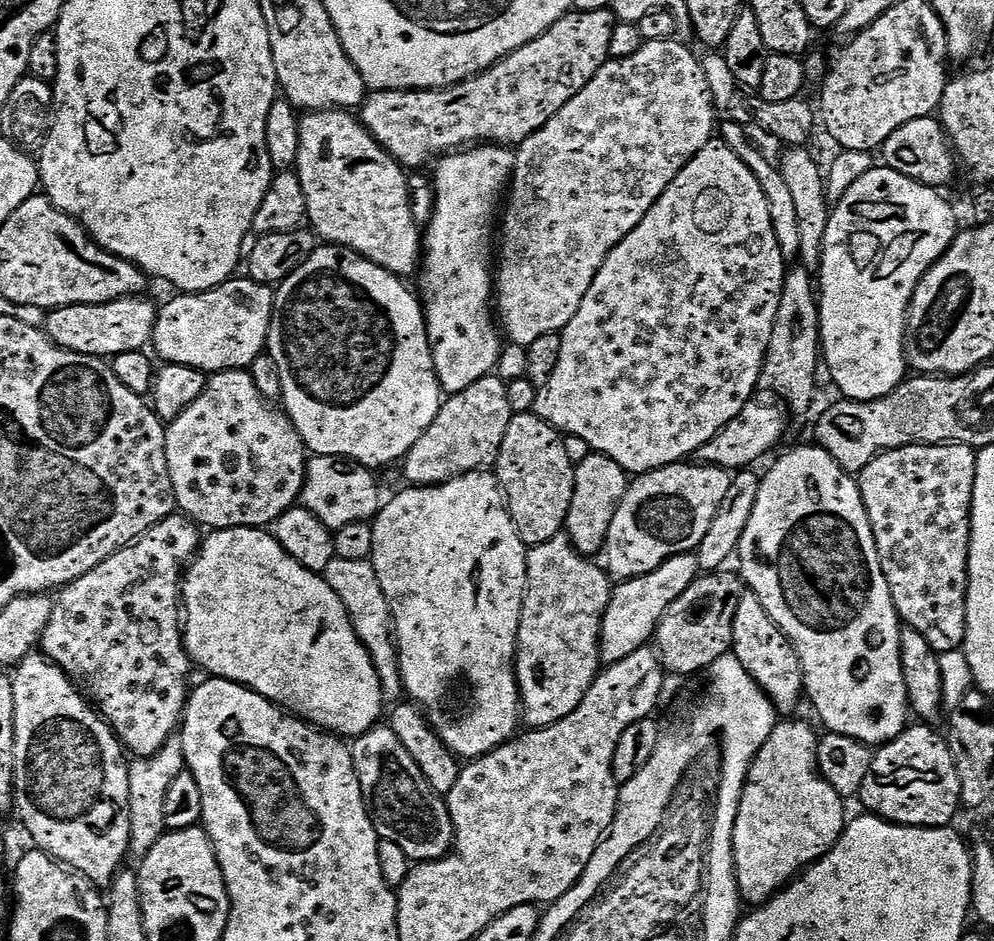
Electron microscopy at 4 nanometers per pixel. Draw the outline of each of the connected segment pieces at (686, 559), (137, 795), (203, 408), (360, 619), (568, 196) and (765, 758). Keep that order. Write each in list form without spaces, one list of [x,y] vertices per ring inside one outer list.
[[[695,553],[671,556],[650,574],[621,581],[612,592],[603,615],[602,630],[599,638],[600,661],[605,665],[616,664],[629,657],[634,650],[645,647],[655,635],[665,610],[676,601],[696,580],[701,571],[700,561]]]
[[[172,737],[162,750],[152,756],[137,757],[130,765],[130,814],[131,842],[129,851],[142,860],[166,831],[165,800],[172,780],[186,768],[184,762],[184,741],[181,737]]]
[[[230,368],[225,372],[211,373],[199,398],[190,402],[190,406],[167,425],[164,434],[166,462],[170,466],[176,506],[197,525],[208,530],[264,528],[275,524],[287,508],[301,499],[309,461],[304,440],[287,412],[279,407],[272,408],[272,404],[273,401],[258,390],[251,371]]]
[[[337,556],[326,566],[322,573],[324,580],[338,594],[342,606],[346,606],[348,617],[352,619],[356,633],[366,646],[370,658],[380,675],[385,697],[401,695],[400,658],[396,647],[392,611],[388,605],[386,594],[382,594],[382,582],[378,582],[378,574],[374,570],[371,559],[342,558]]]
[[[676,38],[650,40],[641,43],[640,49],[634,54],[630,54],[630,58],[609,59],[608,63],[603,64],[598,70],[598,74],[594,74],[594,78],[590,78],[586,82],[586,86],[582,90],[573,94],[560,110],[555,112],[534,134],[521,140],[515,149],[516,168],[512,171],[510,187],[506,192],[508,205],[505,208],[503,205],[502,208],[504,241],[500,244],[500,269],[497,267],[494,272],[494,304],[498,309],[498,320],[506,336],[506,331],[508,331],[508,336],[514,343],[527,346],[544,334],[563,333],[570,318],[574,318],[578,306],[582,306],[582,298],[586,298],[586,290],[590,290],[590,282],[594,282],[594,278],[598,274],[602,262],[610,254],[610,250],[622,237],[630,234],[638,226],[638,222],[642,222],[642,218],[651,210],[657,198],[671,186],[673,178],[687,166],[694,154],[698,154],[698,150],[702,150],[702,146],[706,146],[708,141],[713,139],[712,114],[714,115],[714,107],[710,87],[703,74],[701,57],[697,54],[695,56],[687,47],[689,47],[687,43]]]
[[[784,718],[777,723],[762,750],[752,759],[748,768],[748,780],[744,783],[742,798],[738,806],[738,818],[734,822],[733,866],[736,868],[737,886],[740,895],[752,906],[765,904],[772,899],[785,884],[800,875],[815,860],[824,855],[838,842],[844,833],[845,797],[830,786],[816,767],[816,746],[818,732],[804,720]]]

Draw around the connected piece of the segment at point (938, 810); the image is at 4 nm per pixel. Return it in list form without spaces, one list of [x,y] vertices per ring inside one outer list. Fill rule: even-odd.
[[[916,722],[909,725],[898,738],[881,745],[872,757],[870,771],[862,784],[859,801],[867,813],[880,816],[893,824],[910,825],[918,828],[949,827],[960,810],[961,780],[960,770],[953,760],[947,739],[936,732],[933,725]]]

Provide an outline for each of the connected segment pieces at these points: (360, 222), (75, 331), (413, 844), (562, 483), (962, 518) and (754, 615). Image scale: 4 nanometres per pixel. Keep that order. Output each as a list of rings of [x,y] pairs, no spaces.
[[[344,110],[339,113],[337,120],[307,120],[301,119],[298,130],[298,158],[294,171],[301,180],[302,190],[305,191],[305,204],[308,207],[307,223],[314,229],[321,241],[337,245],[341,248],[350,248],[359,252],[367,260],[372,260],[378,266],[385,268],[387,272],[393,272],[401,278],[415,277],[422,264],[422,228],[416,225],[416,216],[412,213],[412,200],[408,197],[408,180],[405,169],[400,161],[394,159],[384,147],[376,141],[364,127],[363,123],[351,111]]]
[[[134,295],[110,303],[71,304],[68,307],[51,309],[47,313],[44,329],[60,348],[74,350],[87,356],[111,358],[118,353],[143,351],[152,338],[156,325],[157,305]]]
[[[377,726],[355,737],[350,747],[377,836],[396,842],[412,862],[431,862],[448,855],[456,839],[456,825],[450,818],[447,799],[426,782],[426,774],[418,770],[418,762],[402,746],[402,738],[390,726]]]
[[[517,411],[512,417],[510,426],[506,430],[506,438],[502,438],[500,452],[494,461],[494,475],[499,481],[501,491],[505,496],[505,504],[511,514],[515,529],[525,547],[541,545],[550,538],[559,535],[563,531],[565,518],[568,516],[570,502],[574,494],[574,457],[568,453],[564,445],[565,437],[557,432],[552,425],[548,424],[535,411]]]
[[[910,444],[901,448],[891,448],[889,452],[881,452],[875,456],[858,474],[858,483],[862,502],[866,506],[866,514],[870,518],[870,526],[874,530],[874,542],[878,546],[878,558],[882,562],[882,574],[886,574],[886,582],[890,586],[890,594],[894,598],[896,613],[907,627],[918,630],[922,638],[932,644],[937,654],[957,651],[963,645],[966,634],[966,602],[968,601],[968,551],[972,537],[972,499],[974,498],[974,470],[976,469],[977,449],[969,444]]]
[[[748,590],[741,595],[736,611],[730,620],[730,648],[742,666],[758,682],[760,689],[771,699],[777,713],[792,714],[800,704],[804,691],[804,670],[791,640],[784,635],[766,614],[760,599]]]

